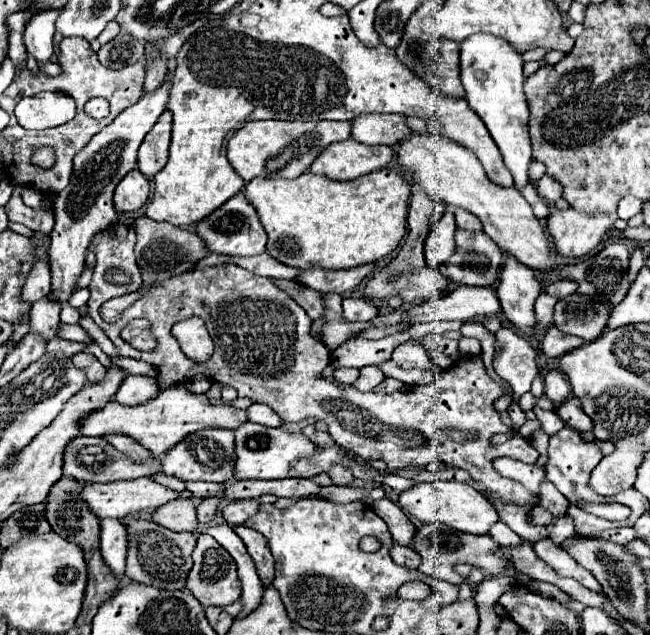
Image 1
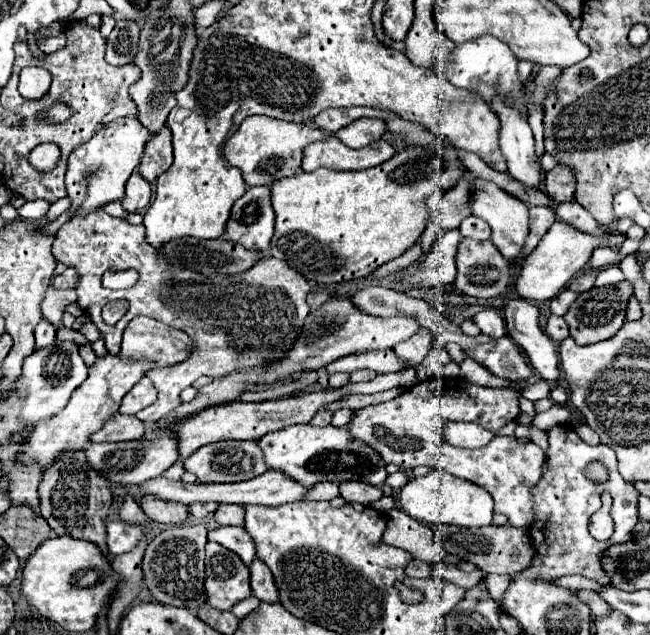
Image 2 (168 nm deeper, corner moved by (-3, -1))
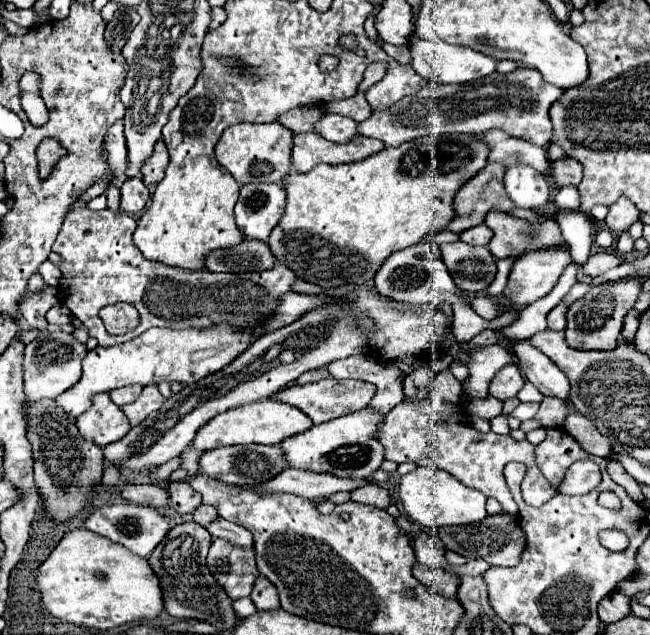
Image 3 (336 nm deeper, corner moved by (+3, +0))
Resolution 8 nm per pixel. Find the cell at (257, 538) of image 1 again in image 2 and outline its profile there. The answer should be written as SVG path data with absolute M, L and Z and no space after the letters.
M256 558L250 566L250 588L252 594L262 602L278 602L278 590L274 586L274 578L270 568Z

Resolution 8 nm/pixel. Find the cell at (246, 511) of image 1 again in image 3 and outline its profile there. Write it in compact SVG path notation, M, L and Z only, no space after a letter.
M200 505L192 515L194 515L194 521L200 523L202 527L206 527L208 523L218 519L218 511L214 507L210 507L210 505Z

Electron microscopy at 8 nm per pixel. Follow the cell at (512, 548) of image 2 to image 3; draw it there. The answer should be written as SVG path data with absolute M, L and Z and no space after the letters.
M506 513L488 515L486 519L472 523L472 525L464 525L464 527L458 527L458 525L442 527L440 539L442 539L444 547L454 553L460 553L468 559L484 559L490 565L498 565L498 567L514 567L520 561L520 555L526 547L526 537L518 523L518 517L512 517Z

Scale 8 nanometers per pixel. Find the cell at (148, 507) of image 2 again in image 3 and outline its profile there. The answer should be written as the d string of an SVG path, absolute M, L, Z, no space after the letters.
M124 485L120 495L136 505L150 505L154 509L166 507L168 491L160 485Z

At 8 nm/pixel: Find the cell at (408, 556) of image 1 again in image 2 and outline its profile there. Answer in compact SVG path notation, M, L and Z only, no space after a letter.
M410 560L408 564L406 564L406 576L408 578L426 578L426 576L430 576L430 566L428 564L424 564L424 562L420 562L420 560Z

